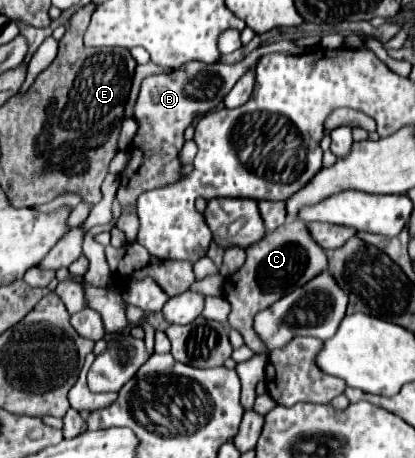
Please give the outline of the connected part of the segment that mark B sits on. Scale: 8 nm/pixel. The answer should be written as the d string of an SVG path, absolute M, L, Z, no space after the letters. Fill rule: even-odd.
M199 60L187 62L177 70L153 74L147 76L141 82L139 98L133 108L133 118L137 120L139 128L133 138L133 150L127 166L119 174L119 188L117 188L117 200L121 204L121 216L117 220L117 228L125 232L127 242L135 242L137 230L139 230L139 218L137 218L137 198L155 188L165 188L169 184L179 182L181 176L181 160L179 152L185 144L185 128L203 112L213 110L217 104L223 102L225 94L235 86L239 80L239 72L247 70L249 66L239 64L205 64Z

